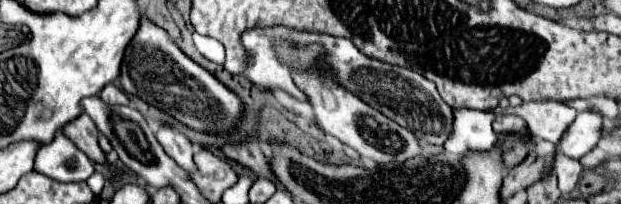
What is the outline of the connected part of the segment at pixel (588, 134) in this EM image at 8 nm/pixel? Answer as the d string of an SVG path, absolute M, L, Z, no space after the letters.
M578 113L576 121L566 129L560 143L556 145L554 159L558 155L566 155L570 159L580 159L586 155L600 139L600 131L604 127L604 119L598 113Z

